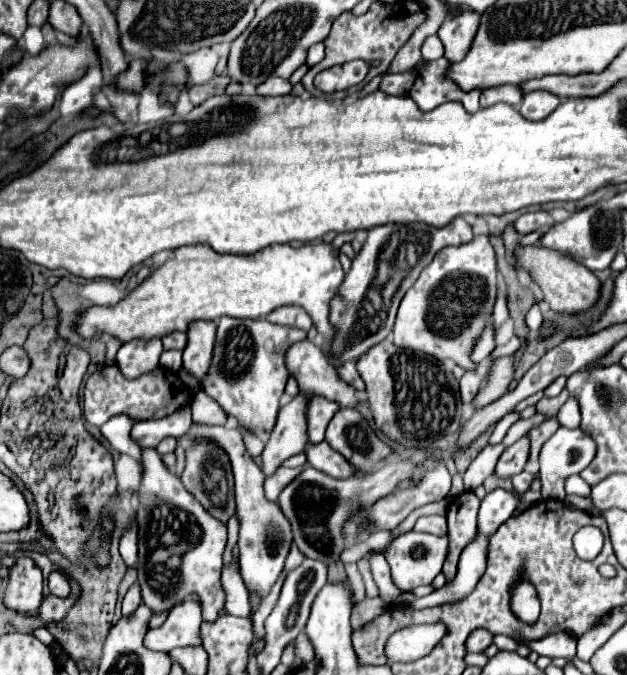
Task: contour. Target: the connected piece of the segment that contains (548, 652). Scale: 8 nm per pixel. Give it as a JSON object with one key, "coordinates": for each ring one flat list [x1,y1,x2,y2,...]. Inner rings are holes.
{"coordinates":[[554,632,552,636,546,636,542,640,530,642,528,646,538,652,540,656,562,656,562,658,572,658,576,656,576,636,572,636,570,632]]}

